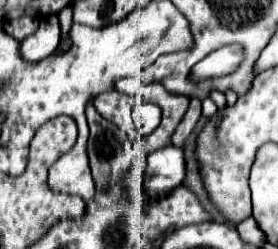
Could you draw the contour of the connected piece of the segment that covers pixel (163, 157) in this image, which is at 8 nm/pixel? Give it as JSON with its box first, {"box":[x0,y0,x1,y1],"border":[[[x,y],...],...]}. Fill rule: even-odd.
{"box":[144,147,184,199],"border":[[[162,147],[148,155],[144,175],[144,195],[148,199],[162,199],[170,195],[184,179],[184,155],[178,147]]]}

